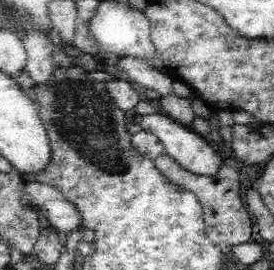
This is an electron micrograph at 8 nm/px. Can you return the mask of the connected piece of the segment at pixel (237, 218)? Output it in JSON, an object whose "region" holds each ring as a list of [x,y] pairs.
{"region":[[[166,152],[155,158],[155,165],[166,178],[183,186],[198,197],[203,210],[204,232],[208,241],[214,246],[226,252],[228,247],[254,240],[251,236],[250,213],[242,204],[240,175],[238,176],[236,170],[221,168],[216,176],[200,176],[182,168],[182,165],[178,164],[177,160]]]}

